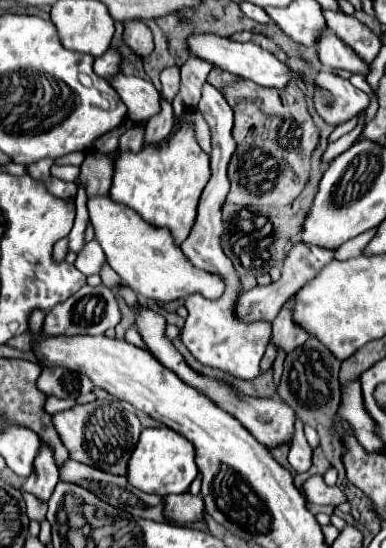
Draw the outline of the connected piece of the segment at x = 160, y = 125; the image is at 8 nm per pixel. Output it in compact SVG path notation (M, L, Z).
M162 99L162 111L160 117L152 117L146 123L146 143L156 145L162 139L166 139L172 131L172 105Z

